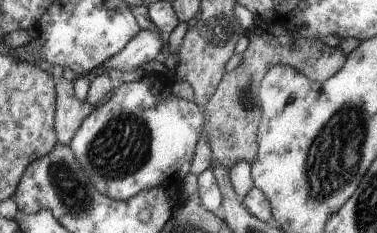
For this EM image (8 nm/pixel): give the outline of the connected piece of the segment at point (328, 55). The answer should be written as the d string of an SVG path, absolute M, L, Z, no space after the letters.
M256 22L254 28L246 32L249 39L242 61L224 76L220 89L204 106L208 133L208 143L212 151L212 163L234 168L240 162L251 164L259 155L259 125L262 123L263 110L260 107L260 86L268 70L275 65L292 66L312 81L322 83L330 79L347 61L347 54L341 48L333 48L322 40L301 38L294 35L280 22L275 24Z

